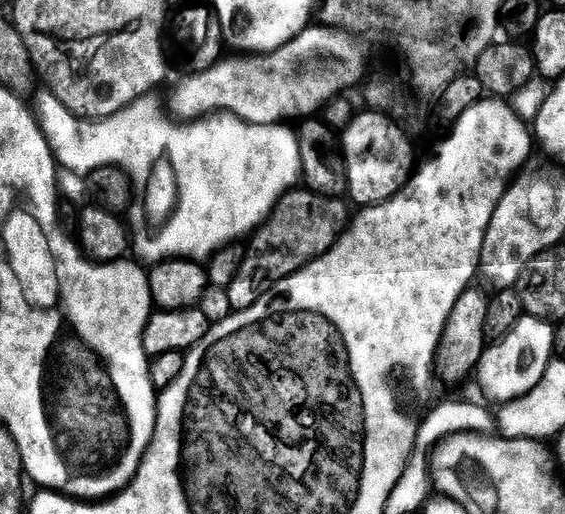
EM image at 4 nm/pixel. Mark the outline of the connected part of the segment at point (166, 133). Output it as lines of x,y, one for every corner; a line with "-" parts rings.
43,87
40,90
35,105
33,101
33,112
62,168
64,165
71,173
88,175
97,168
115,166
123,169
130,178
133,200
129,208
129,228
133,253
140,262
158,263
168,259
202,262
220,246
254,234
270,217
280,198
300,184
299,140
296,132
286,124
251,125
230,115
212,115
179,124
159,116
147,99
137,101
111,117
87,120
73,116
50,89

